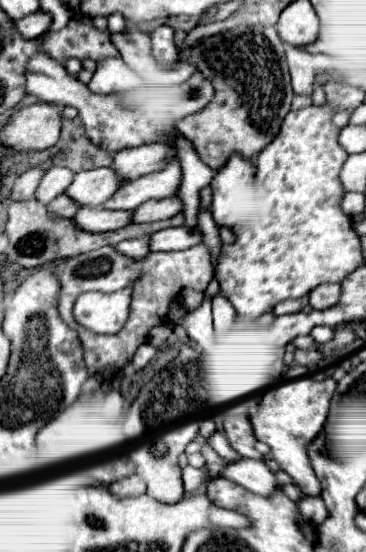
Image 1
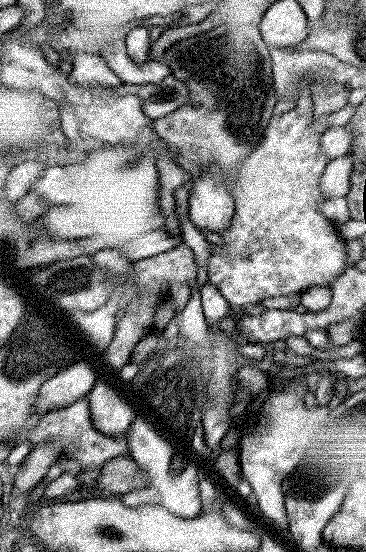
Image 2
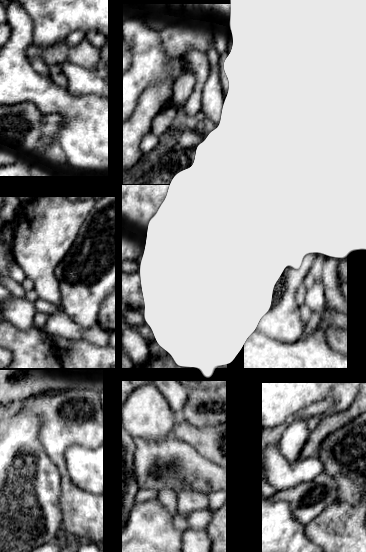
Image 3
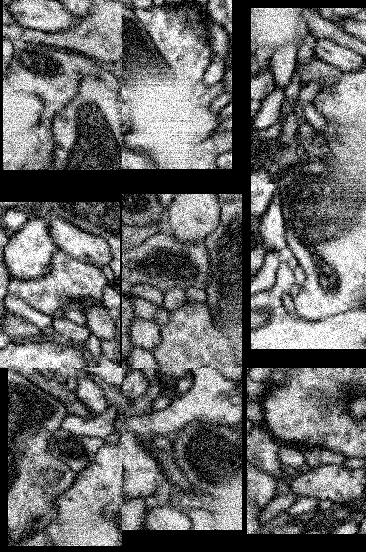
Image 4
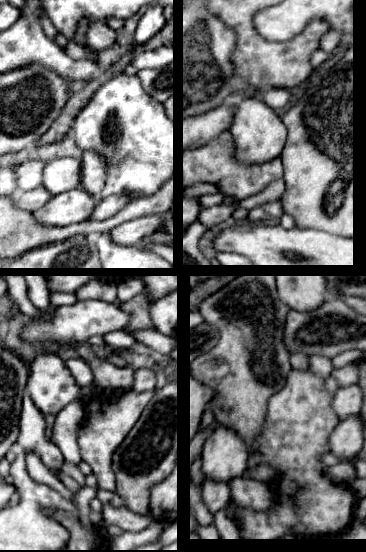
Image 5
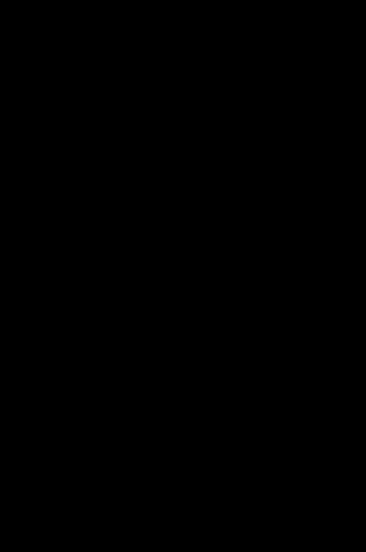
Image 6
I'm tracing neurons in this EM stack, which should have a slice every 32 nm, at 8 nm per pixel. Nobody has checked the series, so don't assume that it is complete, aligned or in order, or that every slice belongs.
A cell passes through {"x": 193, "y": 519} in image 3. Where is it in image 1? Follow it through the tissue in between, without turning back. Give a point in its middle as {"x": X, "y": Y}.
{"x": 363, "y": 115}

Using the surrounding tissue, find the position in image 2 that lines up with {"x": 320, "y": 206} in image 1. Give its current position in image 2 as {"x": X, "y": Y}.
{"x": 304, "y": 212}

